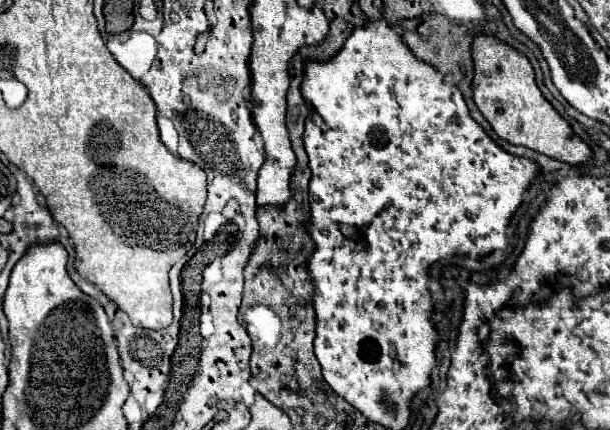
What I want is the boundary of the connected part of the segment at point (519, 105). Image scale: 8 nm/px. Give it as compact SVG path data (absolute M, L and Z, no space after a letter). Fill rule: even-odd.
M478 35L472 43L472 61L474 103L502 139L506 139L512 145L534 149L552 159L566 161L570 165L584 163L592 157L590 147L572 131L572 127L556 113L556 109L540 93L534 79L534 69L524 55L498 41L496 37Z

